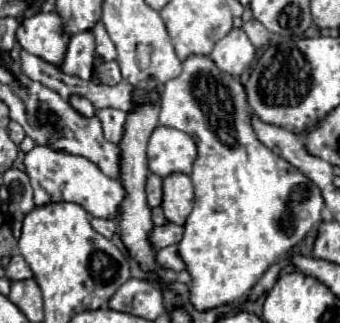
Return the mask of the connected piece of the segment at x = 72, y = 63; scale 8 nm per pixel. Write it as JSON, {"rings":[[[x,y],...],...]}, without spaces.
{"rings":[[[83,31],[71,37],[63,63],[59,67],[63,73],[69,73],[81,79],[91,79],[93,61],[95,61],[95,39],[91,31]]]}

